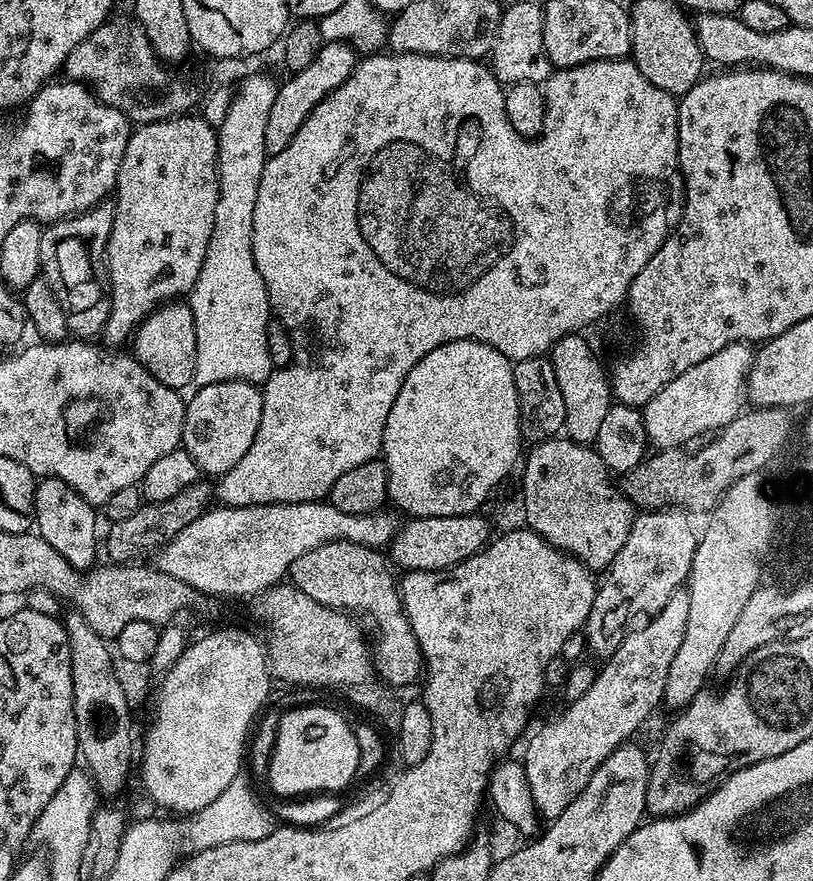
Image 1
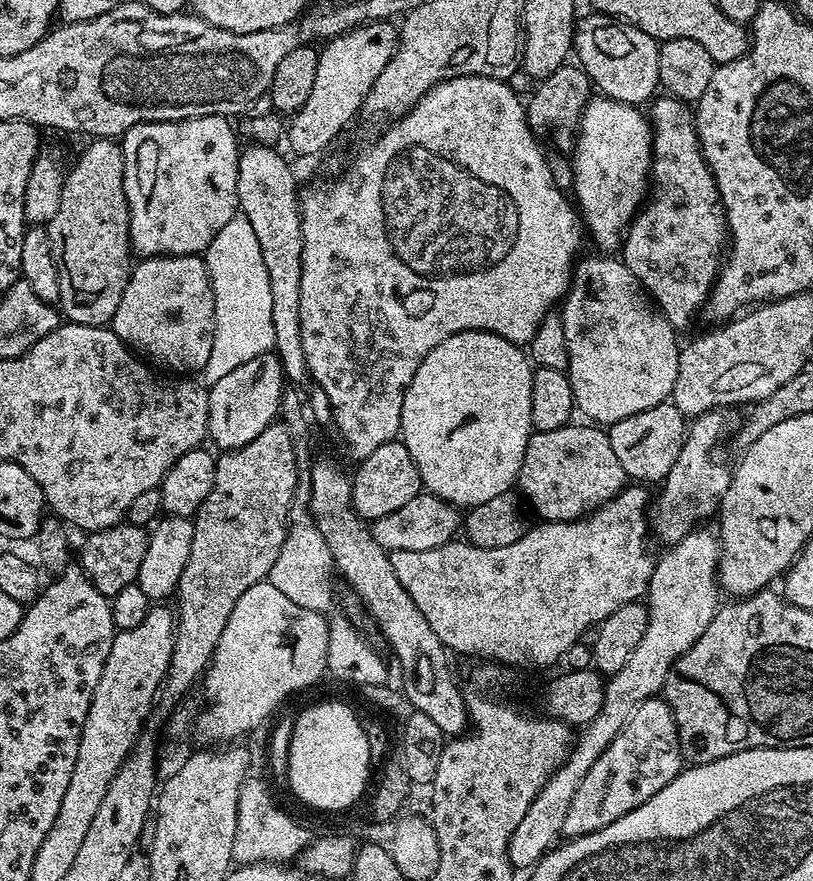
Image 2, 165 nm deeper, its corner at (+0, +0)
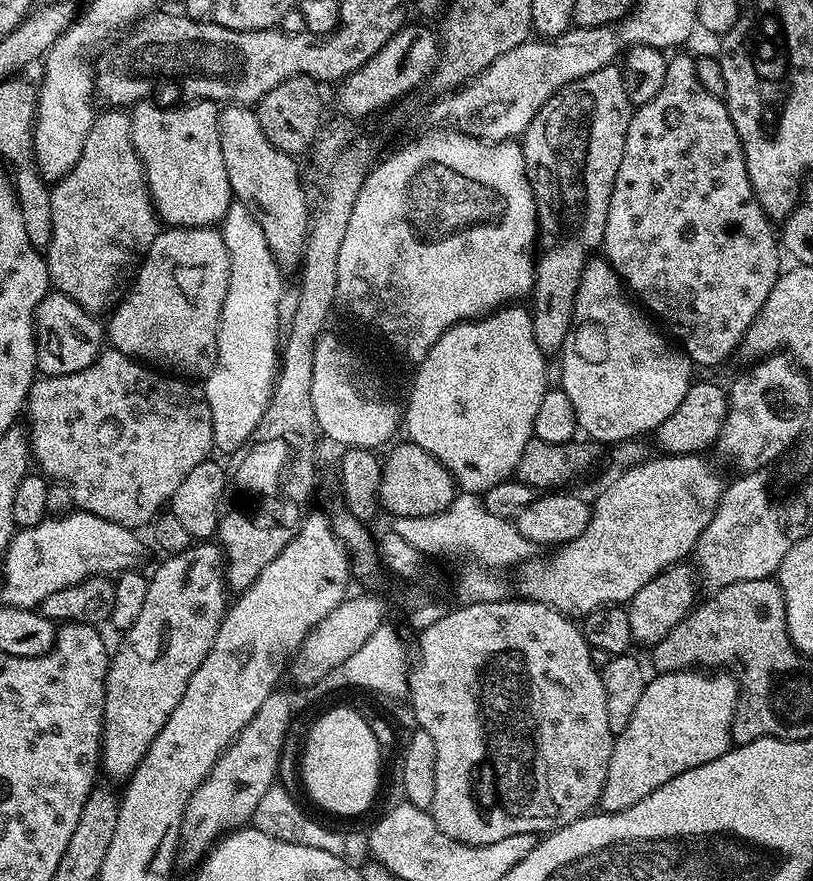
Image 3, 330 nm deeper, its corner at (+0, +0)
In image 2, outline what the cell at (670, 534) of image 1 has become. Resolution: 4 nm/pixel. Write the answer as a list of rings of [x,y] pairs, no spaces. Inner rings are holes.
[[[728,410],[704,412],[687,425],[684,445],[678,450],[678,459],[670,466],[670,474],[659,485],[660,497],[655,497],[650,508],[650,532],[664,543],[676,544],[697,527],[703,516],[715,517],[720,503],[732,481],[732,468],[716,460],[716,447],[737,427],[733,413]]]

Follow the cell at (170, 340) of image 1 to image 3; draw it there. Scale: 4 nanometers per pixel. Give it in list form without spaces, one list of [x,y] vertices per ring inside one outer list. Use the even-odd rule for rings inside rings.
[[[165,227],[156,235],[150,250],[144,255],[140,271],[124,293],[123,300],[107,317],[107,343],[133,360],[167,370],[177,377],[207,378],[216,369],[218,326],[222,302],[226,302],[226,286],[230,286],[230,254],[226,250],[224,233],[219,227]]]

